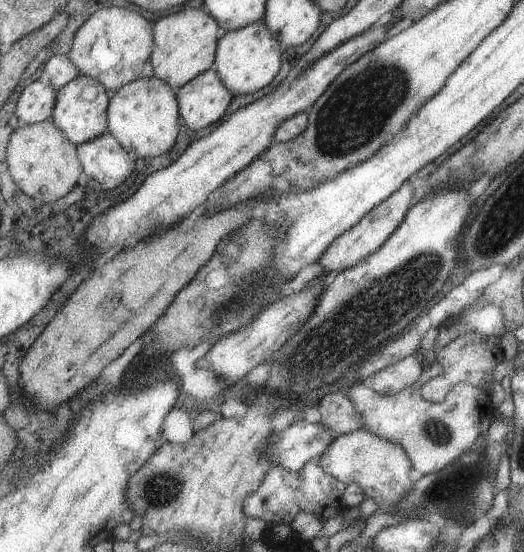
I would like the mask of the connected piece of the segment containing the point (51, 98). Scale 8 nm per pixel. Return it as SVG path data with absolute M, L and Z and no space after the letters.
M43 77L21 92L17 113L23 124L41 123L53 118L57 102L57 89L50 80Z

